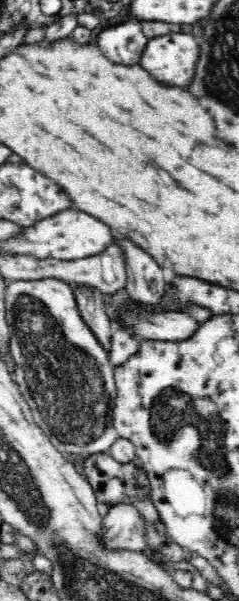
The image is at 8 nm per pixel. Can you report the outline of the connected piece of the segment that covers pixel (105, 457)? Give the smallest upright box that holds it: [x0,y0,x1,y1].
[81,451,153,507]

